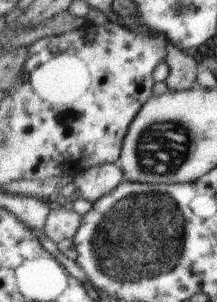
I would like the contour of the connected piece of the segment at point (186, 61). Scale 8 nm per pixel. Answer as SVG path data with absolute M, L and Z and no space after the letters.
M170 38L166 61L171 68L167 83L172 91L187 91L197 86L196 78L201 71L198 60L186 54L186 51L172 43Z

